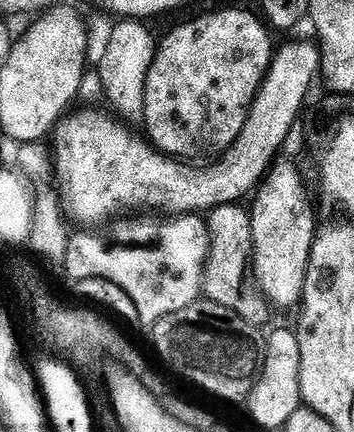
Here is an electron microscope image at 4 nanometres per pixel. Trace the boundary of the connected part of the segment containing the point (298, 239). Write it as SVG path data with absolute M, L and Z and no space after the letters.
M275 165L267 175L265 182L257 191L258 200L252 205L251 229L252 238L256 240L252 266L256 268L258 278L269 298L280 308L292 308L300 300L306 286L306 276L310 273L313 261L314 241L318 235L316 212L311 204L304 198L299 172L292 166Z

